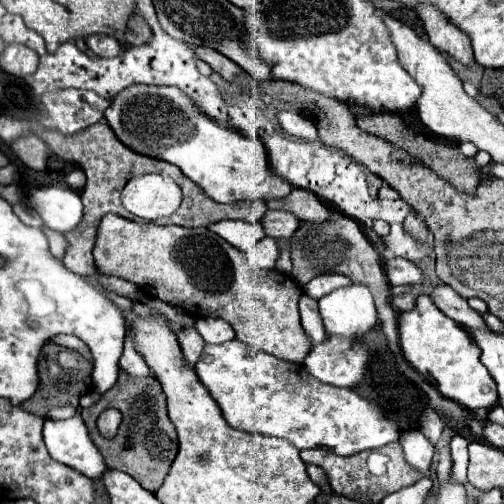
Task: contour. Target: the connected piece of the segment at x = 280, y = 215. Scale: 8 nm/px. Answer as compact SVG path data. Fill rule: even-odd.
M268 210L262 218L264 230L270 238L290 238L298 228L300 220L292 212L284 210Z

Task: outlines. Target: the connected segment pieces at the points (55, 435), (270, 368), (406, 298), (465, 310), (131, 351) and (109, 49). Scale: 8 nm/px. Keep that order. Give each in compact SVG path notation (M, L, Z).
M80 414L68 420L46 420L44 444L56 462L74 468L88 478L96 478L106 470L104 458L90 440Z
M230 340L220 346L206 344L194 370L232 428L284 438L298 450L330 448L340 456L350 456L396 442L400 436L400 428L384 416L378 402L366 400L350 388L322 384L312 378L302 364L258 352L240 340Z
M406 292L406 294L400 294L400 296L392 296L392 306L394 306L396 312L412 310L414 308L414 300L416 300L416 296Z
M446 284L434 286L434 292L430 294L430 298L446 316L456 320L458 324L468 326L468 328L484 328L484 330L488 328L482 316L476 310L468 308L468 302L462 296L458 296L452 288L448 288Z
M134 334L126 336L124 354L120 358L120 370L128 372L132 376L146 376L150 372L144 356L140 356L140 352L136 352L136 338L134 338Z
M92 34L86 38L88 48L96 54L96 56L116 56L120 52L120 44L114 36L106 36L106 34Z

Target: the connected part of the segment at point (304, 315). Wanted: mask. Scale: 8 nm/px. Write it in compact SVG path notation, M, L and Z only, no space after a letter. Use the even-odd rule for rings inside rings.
M302 294L300 298L300 318L302 318L302 328L306 332L306 336L310 336L310 346L314 344L322 344L326 340L326 332L324 332L324 324L320 320L320 312L316 308L316 300Z

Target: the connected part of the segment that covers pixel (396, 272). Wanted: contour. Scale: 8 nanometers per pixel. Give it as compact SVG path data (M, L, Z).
M390 258L384 262L384 270L388 276L388 282L392 286L396 284L418 284L422 282L422 272L406 258Z

